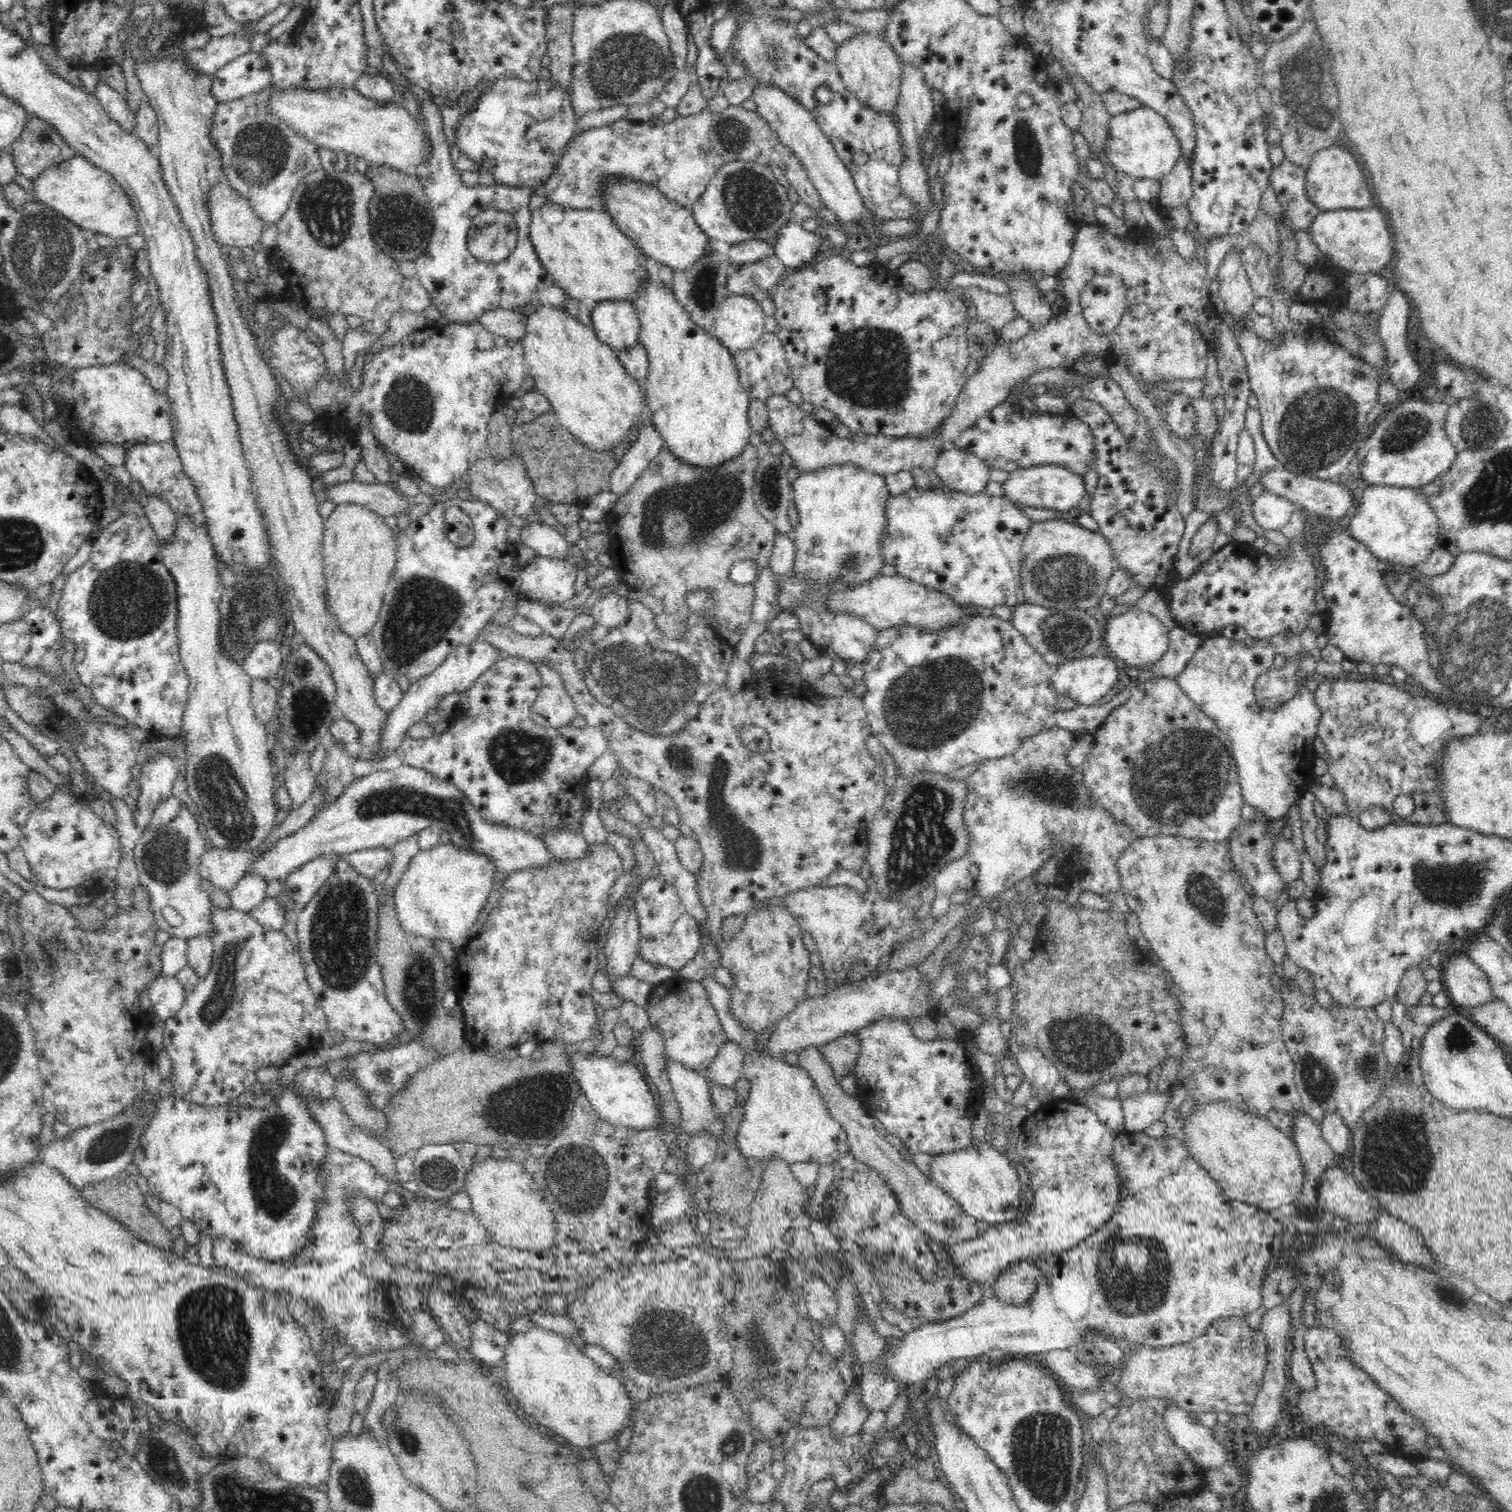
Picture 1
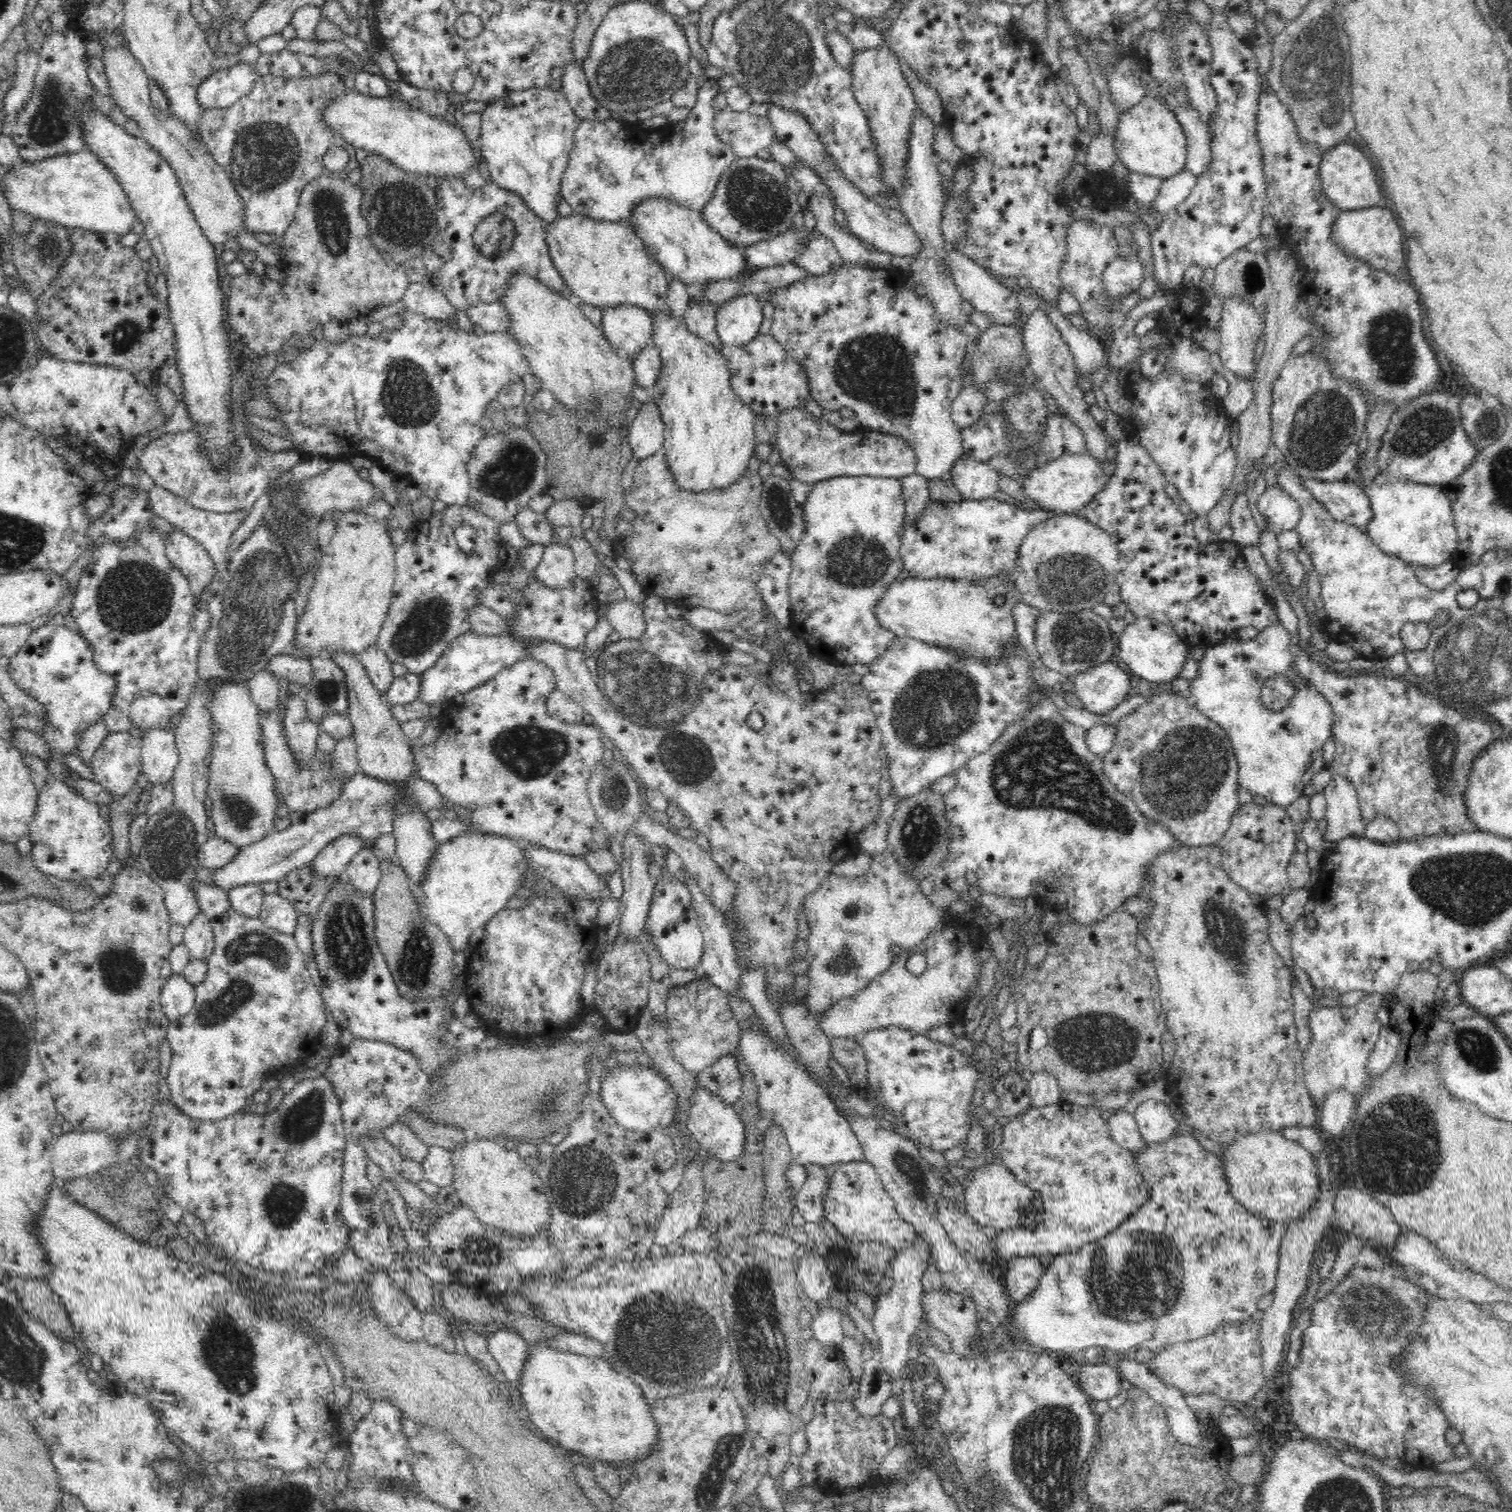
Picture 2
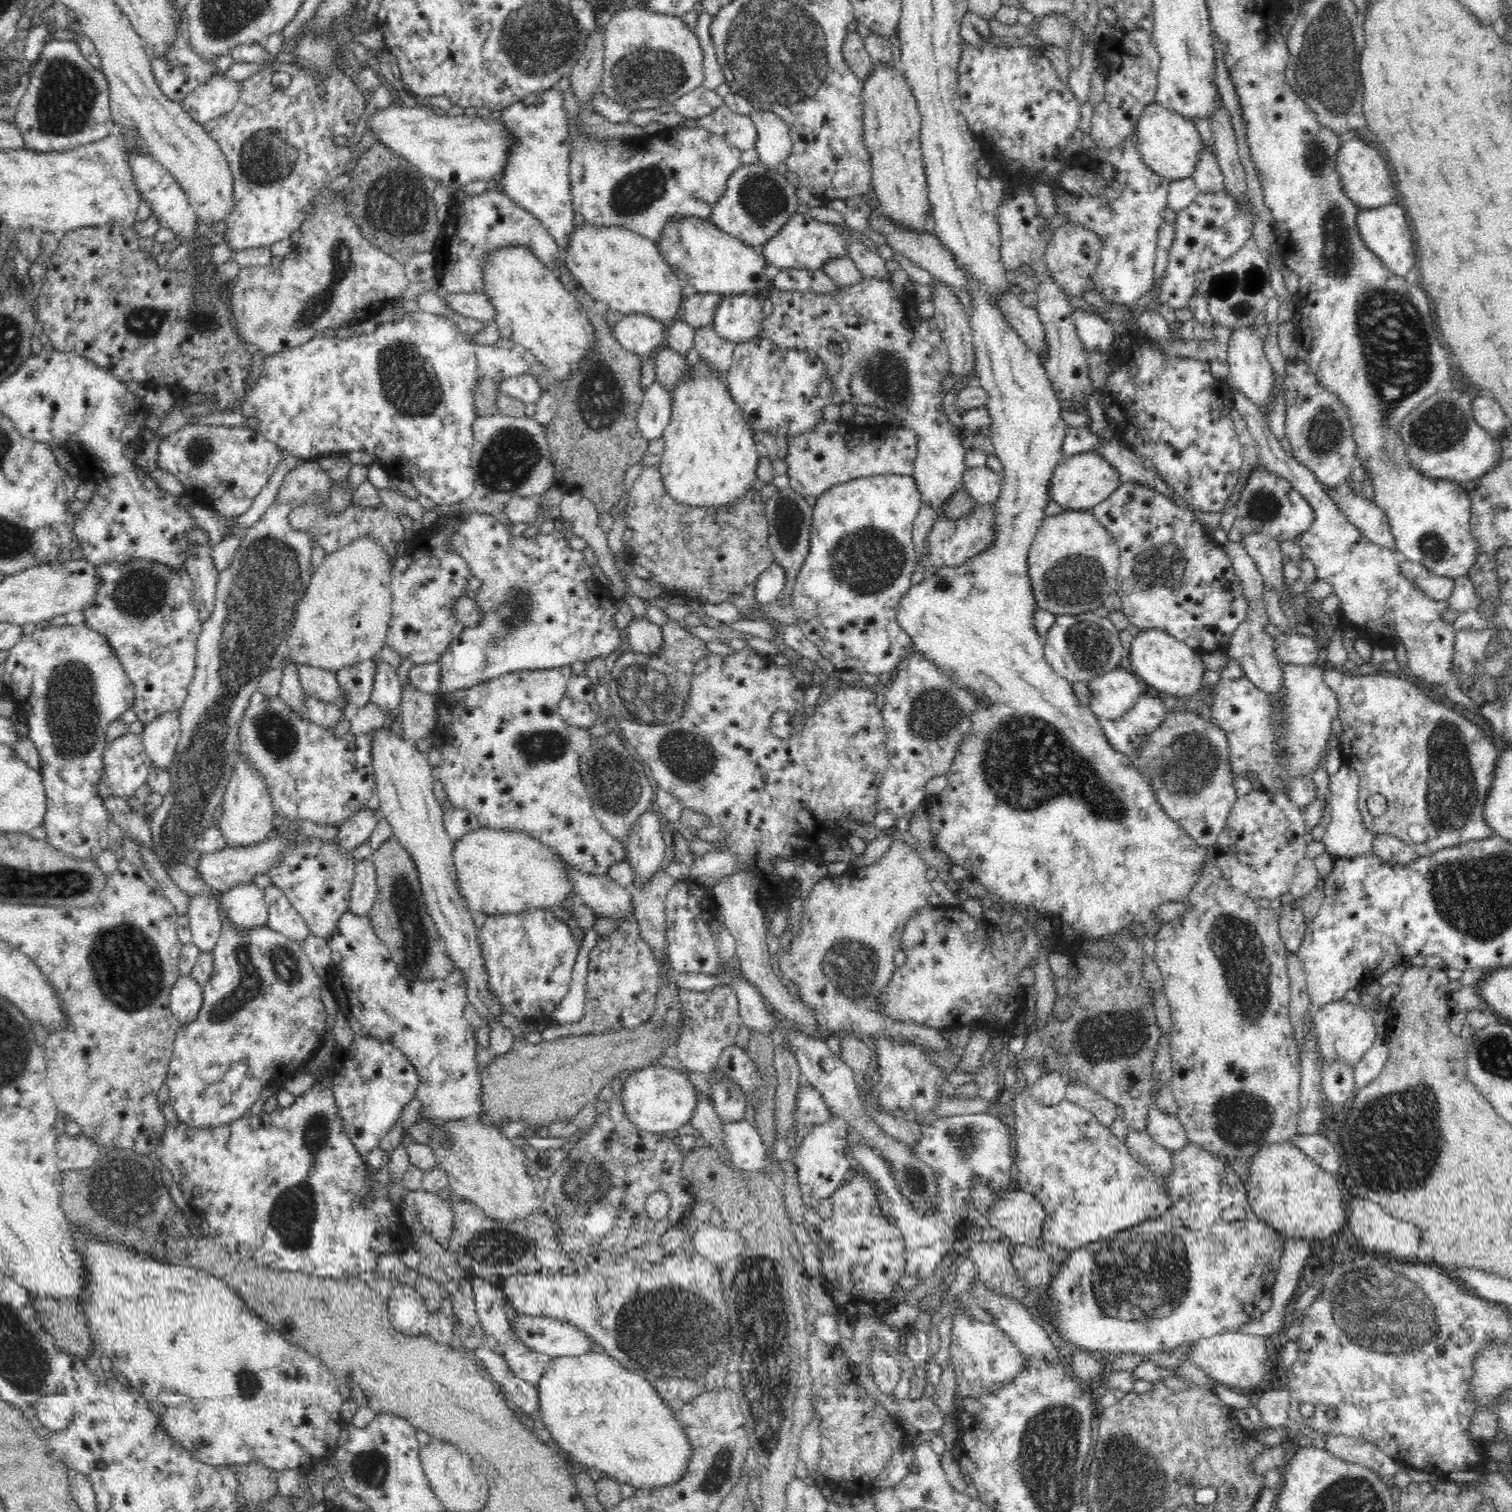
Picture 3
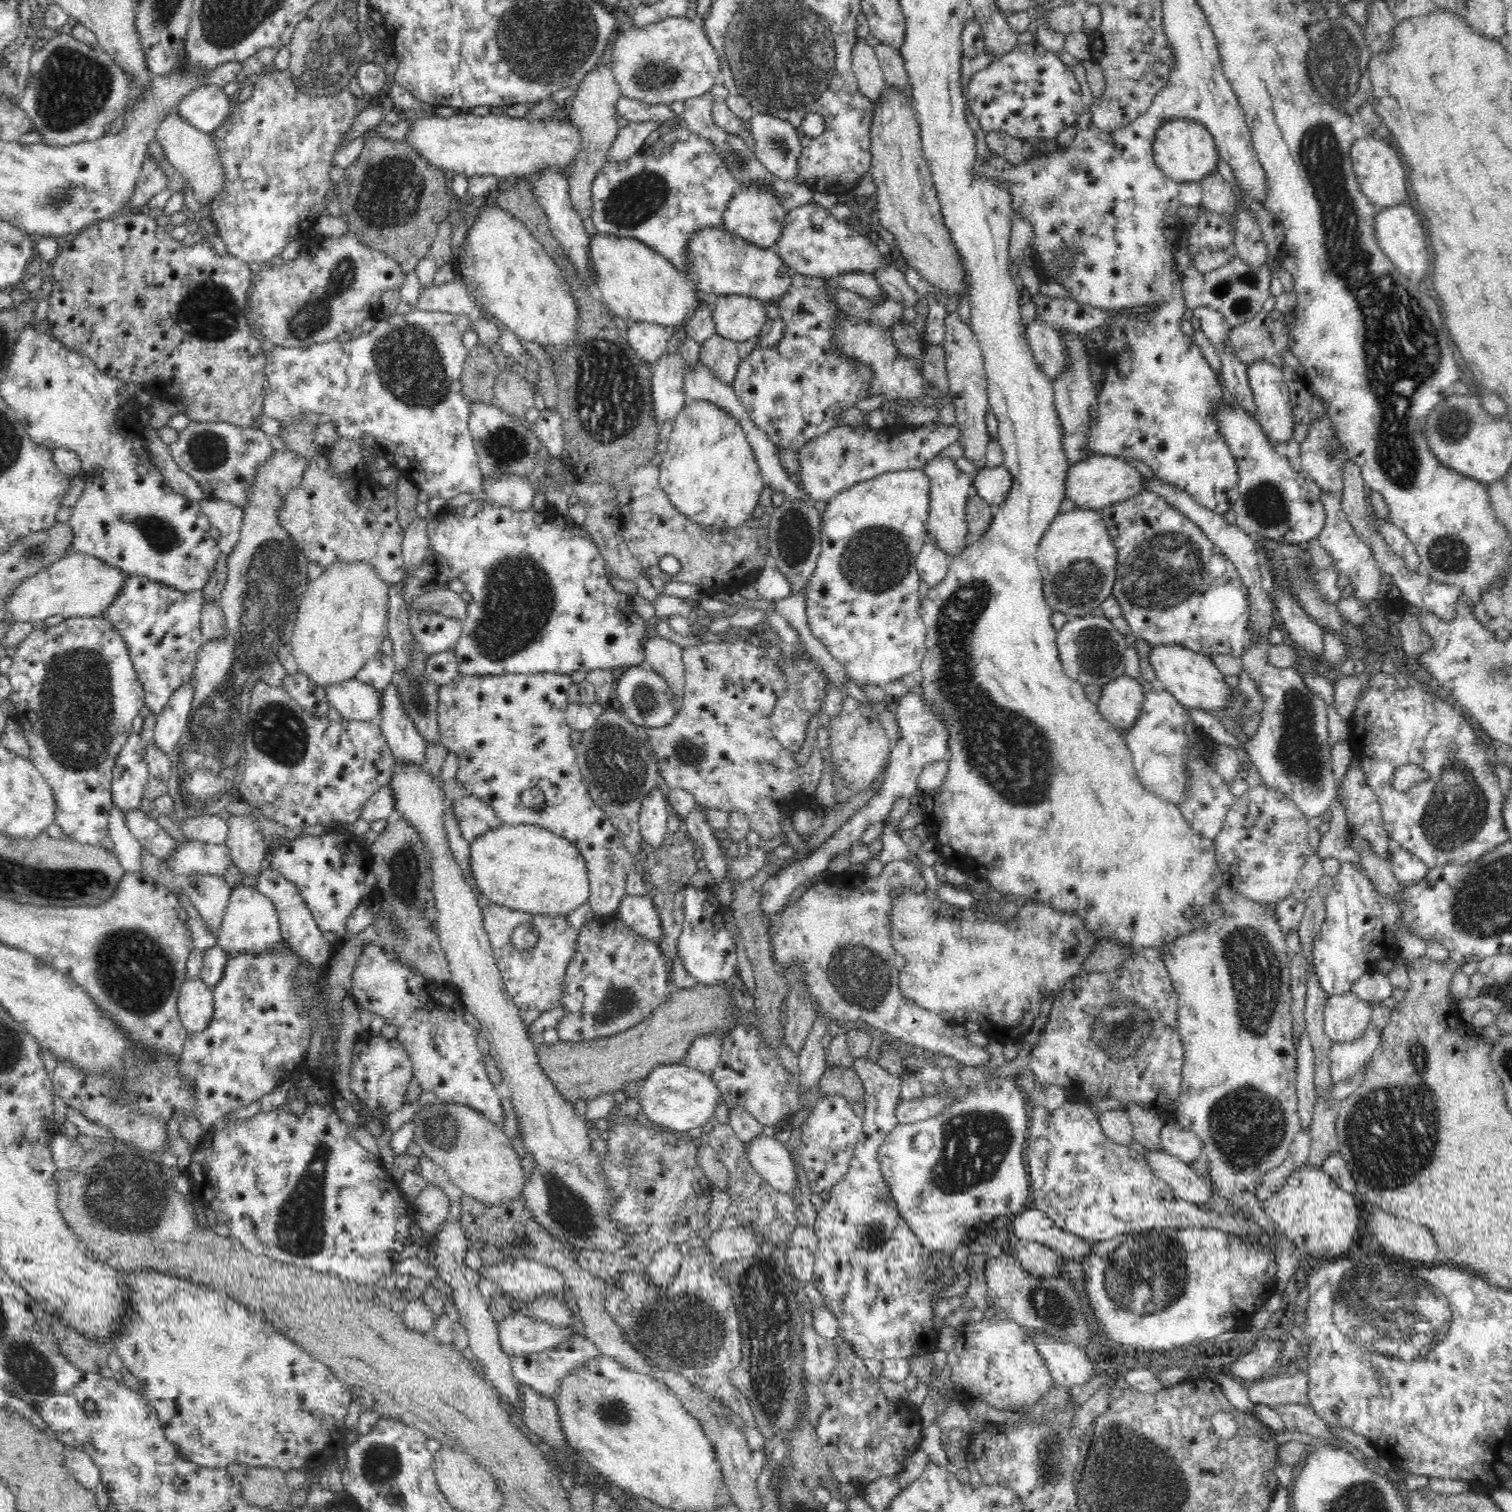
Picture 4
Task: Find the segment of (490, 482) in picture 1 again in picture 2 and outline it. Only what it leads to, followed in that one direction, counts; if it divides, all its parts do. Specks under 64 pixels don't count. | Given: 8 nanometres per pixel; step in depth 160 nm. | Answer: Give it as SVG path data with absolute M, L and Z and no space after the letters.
M527 424L508 425L506 430L498 435L485 434L467 465L471 489L467 505L488 515L496 524L515 520L518 512L528 507L533 496L544 493L546 488L548 455L542 451L536 436Z

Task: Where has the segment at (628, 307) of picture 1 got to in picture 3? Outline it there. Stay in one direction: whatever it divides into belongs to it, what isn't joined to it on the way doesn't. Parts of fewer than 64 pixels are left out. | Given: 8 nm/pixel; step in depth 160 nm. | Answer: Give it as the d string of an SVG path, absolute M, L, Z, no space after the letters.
M623 315L613 326L618 342L630 353L653 356L660 344L665 343L664 324L648 315Z

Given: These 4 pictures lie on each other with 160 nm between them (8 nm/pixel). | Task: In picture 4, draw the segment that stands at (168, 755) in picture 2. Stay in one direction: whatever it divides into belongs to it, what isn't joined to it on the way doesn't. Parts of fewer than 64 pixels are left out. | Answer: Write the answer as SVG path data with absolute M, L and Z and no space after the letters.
M190 680L188 684L180 686L166 707L158 715L155 715L153 743L166 754L176 748L182 738L182 733L188 724L190 709L194 702L195 682Z

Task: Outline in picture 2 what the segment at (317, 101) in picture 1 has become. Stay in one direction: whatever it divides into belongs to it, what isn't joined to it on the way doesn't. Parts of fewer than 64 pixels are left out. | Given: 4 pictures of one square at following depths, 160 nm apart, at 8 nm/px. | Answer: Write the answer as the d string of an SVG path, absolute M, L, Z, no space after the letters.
M348 89L327 104L323 120L354 148L367 150L370 155L377 154L408 172L436 177L464 176L469 168L477 167L476 160L484 162L481 151L474 153L458 123L452 125L434 118L400 98L374 98Z

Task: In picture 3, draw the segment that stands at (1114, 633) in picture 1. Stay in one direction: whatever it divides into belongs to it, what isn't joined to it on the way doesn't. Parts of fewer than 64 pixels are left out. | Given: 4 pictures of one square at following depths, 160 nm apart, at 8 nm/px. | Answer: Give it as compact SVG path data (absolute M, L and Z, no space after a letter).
M1142 629L1133 639L1129 650L1131 669L1148 686L1154 686L1160 695L1178 696L1188 701L1206 685L1202 681L1204 663L1201 654L1162 629Z

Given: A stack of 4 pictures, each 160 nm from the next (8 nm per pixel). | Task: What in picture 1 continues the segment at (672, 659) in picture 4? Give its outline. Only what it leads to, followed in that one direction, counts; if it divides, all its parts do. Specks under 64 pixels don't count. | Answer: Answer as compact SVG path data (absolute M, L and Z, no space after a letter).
M611 592L596 601L586 611L594 617L595 625L602 624L602 626L613 629L626 622L628 614L630 614L627 608L628 603L628 598Z

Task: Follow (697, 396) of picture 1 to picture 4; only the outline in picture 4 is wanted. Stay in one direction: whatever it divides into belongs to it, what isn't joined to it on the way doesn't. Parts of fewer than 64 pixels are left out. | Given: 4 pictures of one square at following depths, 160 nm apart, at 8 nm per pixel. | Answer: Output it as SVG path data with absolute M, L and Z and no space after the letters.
M690 398L686 400L686 404L673 420L668 450L663 456L662 464L659 465L660 487L680 513L686 515L691 521L700 523L704 529L718 529L718 533L724 527L737 529L752 517L754 508L760 502L761 492L765 488L761 469L742 425L726 412L726 409L710 401Z

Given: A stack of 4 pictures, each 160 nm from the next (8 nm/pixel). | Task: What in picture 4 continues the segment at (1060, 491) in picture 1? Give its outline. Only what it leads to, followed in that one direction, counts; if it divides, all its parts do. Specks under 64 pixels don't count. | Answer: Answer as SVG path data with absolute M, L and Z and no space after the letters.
M1096 453L1074 466L1069 466L1065 480L1065 498L1076 503L1079 509L1094 511L1100 511L1122 500L1130 500L1138 492L1144 491L1146 486L1145 478L1126 460Z

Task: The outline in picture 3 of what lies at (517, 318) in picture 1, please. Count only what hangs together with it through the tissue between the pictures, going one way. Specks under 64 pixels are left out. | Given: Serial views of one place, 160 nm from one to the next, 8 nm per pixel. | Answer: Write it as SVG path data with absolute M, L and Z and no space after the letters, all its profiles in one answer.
M442 292L444 299L446 299L446 305L452 308L454 312L479 320L483 322L483 326L490 326L492 322L495 322L496 311L494 311L494 305L490 302L490 299L486 296L486 293L482 292L458 292L453 294L452 292Z

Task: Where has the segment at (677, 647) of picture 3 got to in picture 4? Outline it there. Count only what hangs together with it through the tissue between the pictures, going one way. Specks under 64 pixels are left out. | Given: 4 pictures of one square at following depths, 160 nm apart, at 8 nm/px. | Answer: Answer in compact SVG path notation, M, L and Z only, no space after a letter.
M640 665L626 667L617 680L616 698L620 713L636 726L644 728L663 727L670 724L677 713L674 691L656 671L648 671Z

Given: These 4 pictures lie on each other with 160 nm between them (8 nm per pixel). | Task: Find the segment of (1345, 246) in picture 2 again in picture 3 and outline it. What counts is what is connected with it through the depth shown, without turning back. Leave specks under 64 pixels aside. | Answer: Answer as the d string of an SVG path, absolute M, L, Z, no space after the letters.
M1381 206L1373 209L1360 210L1357 229L1366 245L1394 274L1406 277L1410 268L1416 264L1418 252L1414 252L1412 230L1408 228L1411 222L1406 220L1406 214L1400 206Z

